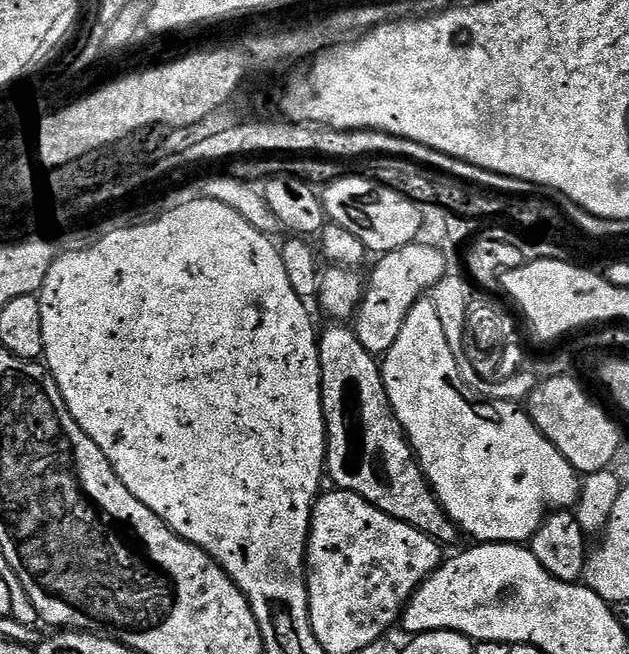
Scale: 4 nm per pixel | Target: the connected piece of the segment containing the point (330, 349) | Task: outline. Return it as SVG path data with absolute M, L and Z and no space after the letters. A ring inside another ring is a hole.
M336 322L319 333L320 346L320 389L322 390L322 406L324 421L328 431L328 463L327 475L333 480L337 489L353 492L366 502L378 506L390 518L398 518L426 534L441 546L452 544L458 537L456 523L444 512L444 507L436 500L432 487L424 478L420 463L416 461L416 453L408 442L408 435L398 422L394 410L390 406L390 398L386 394L384 373L377 357L362 346L355 331L347 323Z

